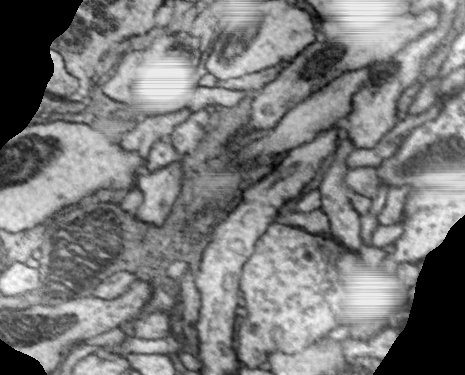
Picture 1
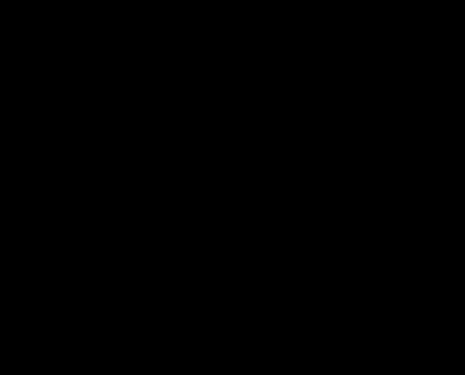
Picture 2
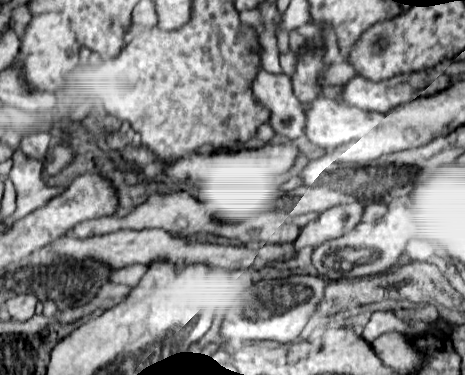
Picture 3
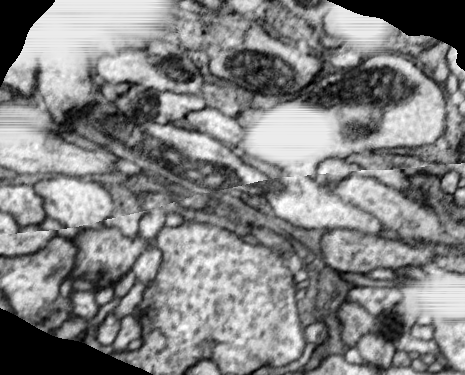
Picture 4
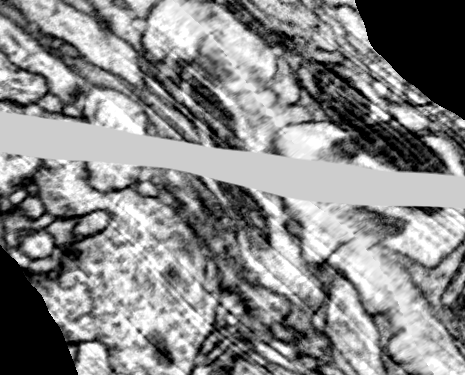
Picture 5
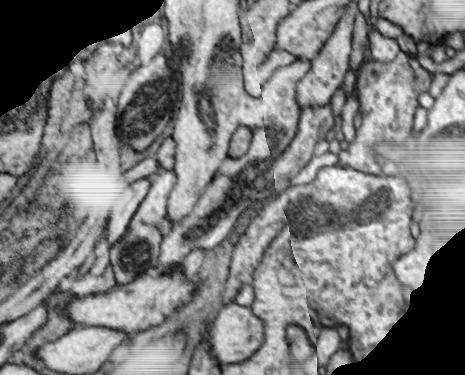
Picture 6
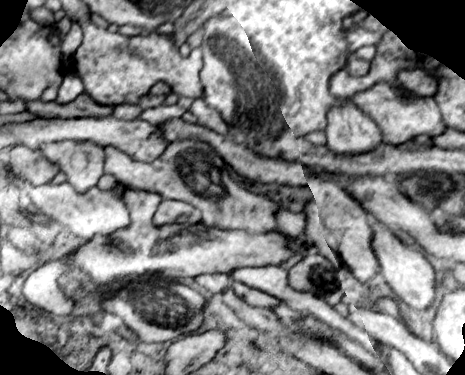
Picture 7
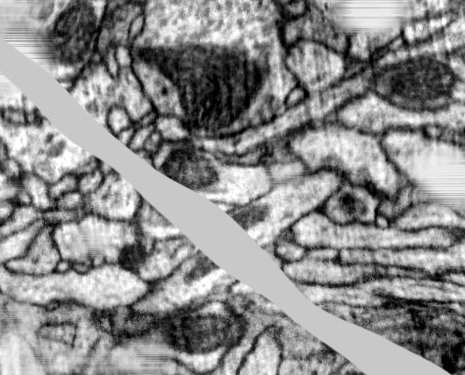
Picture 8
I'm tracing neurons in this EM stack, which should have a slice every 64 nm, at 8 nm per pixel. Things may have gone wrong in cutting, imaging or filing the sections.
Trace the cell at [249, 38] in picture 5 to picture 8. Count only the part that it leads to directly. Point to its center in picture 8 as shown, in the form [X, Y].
[288, 252]

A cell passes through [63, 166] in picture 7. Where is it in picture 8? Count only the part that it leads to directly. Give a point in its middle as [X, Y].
[70, 240]

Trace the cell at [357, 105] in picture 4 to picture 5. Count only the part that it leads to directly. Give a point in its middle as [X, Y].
[424, 213]

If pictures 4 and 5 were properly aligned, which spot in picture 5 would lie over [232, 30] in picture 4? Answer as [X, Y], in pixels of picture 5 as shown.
[332, 43]

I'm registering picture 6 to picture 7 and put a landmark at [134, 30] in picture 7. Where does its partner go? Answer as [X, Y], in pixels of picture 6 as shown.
[420, 121]

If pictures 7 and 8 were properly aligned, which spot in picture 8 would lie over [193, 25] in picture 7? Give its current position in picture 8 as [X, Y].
[113, 52]

